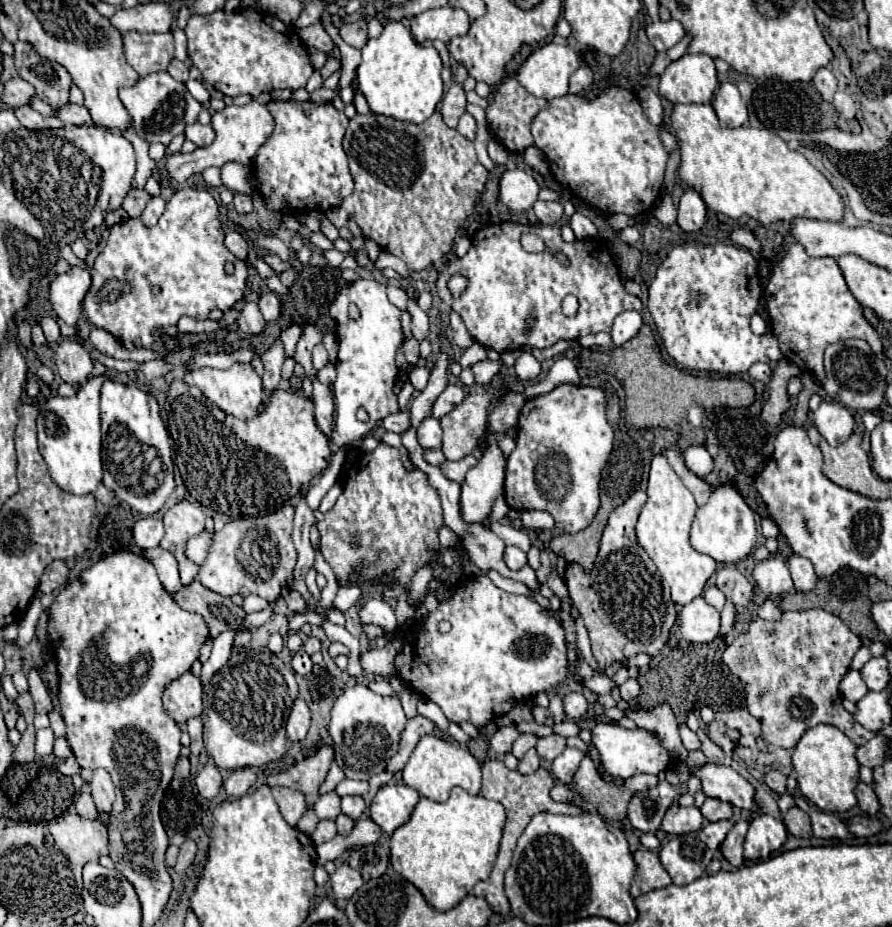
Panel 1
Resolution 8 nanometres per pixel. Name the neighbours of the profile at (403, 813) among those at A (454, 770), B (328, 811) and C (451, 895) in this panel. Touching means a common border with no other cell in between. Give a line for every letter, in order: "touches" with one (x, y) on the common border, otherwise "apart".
A: touches (412, 788)
B: apart
C: touches (408, 817)

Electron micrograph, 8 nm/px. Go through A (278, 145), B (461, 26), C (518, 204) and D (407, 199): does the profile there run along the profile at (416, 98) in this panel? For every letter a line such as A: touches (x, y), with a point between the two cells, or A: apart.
A: apart
B: touches (412, 35)
C: apart
D: touches (397, 118)

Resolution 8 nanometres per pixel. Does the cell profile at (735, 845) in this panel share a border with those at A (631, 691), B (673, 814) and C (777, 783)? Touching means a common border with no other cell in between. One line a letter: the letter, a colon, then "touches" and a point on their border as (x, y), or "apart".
A: apart
B: apart
C: apart

